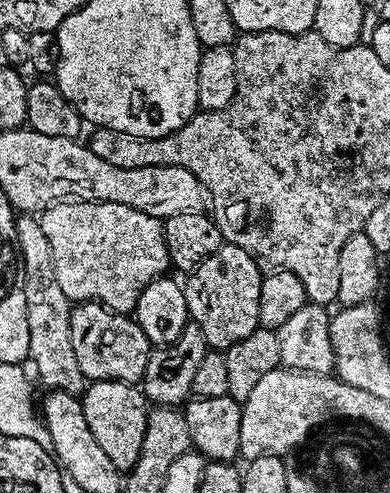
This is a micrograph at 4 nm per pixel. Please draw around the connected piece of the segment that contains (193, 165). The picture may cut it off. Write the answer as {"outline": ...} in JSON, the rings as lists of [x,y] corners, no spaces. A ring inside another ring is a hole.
{"outline":[[[312,30],[310,32],[245,32],[236,39],[233,45],[235,53],[235,61],[237,62],[237,94],[228,108],[220,112],[196,111],[195,115],[188,120],[185,126],[178,128],[172,136],[162,136],[156,140],[149,138],[141,138],[140,136],[130,136],[124,132],[117,130],[109,130],[108,128],[95,128],[92,131],[91,140],[89,139],[89,147],[93,154],[97,154],[97,158],[102,158],[104,162],[109,162],[112,166],[121,166],[125,170],[133,170],[134,168],[160,168],[161,166],[177,166],[189,170],[189,174],[193,174],[199,179],[203,185],[203,191],[215,203],[215,208],[219,212],[224,212],[227,217],[218,221],[219,228],[223,232],[223,239],[228,244],[235,244],[239,248],[246,248],[256,260],[262,262],[268,269],[282,270],[285,272],[295,272],[298,276],[303,277],[303,285],[307,291],[307,299],[312,304],[321,304],[324,306],[334,305],[339,298],[339,255],[341,254],[341,246],[345,246],[345,242],[353,234],[357,234],[363,230],[365,222],[369,218],[369,214],[373,214],[371,204],[363,204],[363,200],[371,200],[371,196],[363,196],[363,192],[359,192],[359,188],[355,188],[355,184],[359,184],[359,180],[363,180],[363,184],[367,184],[367,176],[363,176],[363,168],[359,168],[359,164],[351,164],[351,108],[355,108],[355,96],[359,96],[359,88],[363,88],[363,80],[367,80],[367,76],[363,76],[363,72],[371,72],[371,60],[367,60],[367,52],[363,52],[367,46],[366,43],[360,42],[352,48],[335,48],[329,42],[325,42],[325,38],[321,38],[319,33]]]}

